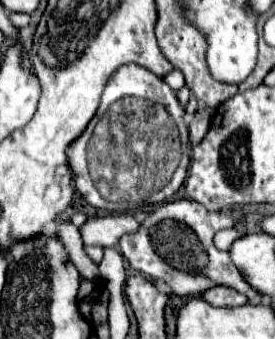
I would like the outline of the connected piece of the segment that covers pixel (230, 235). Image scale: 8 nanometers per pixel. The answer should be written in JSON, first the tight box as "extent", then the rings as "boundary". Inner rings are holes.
{"extent":[215,229,241,251],"boundary":[[[227,229],[227,231],[219,231],[219,233],[215,235],[215,243],[217,243],[219,249],[229,251],[229,247],[233,245],[233,241],[237,241],[239,237],[241,237],[241,233],[239,233],[237,229]]]}

